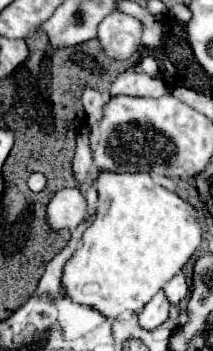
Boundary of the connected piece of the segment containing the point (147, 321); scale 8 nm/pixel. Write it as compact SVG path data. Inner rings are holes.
M160 290L142 310L140 314L140 326L146 330L154 330L158 328L166 318L168 318L168 310L170 310L170 302L164 294L164 290Z

